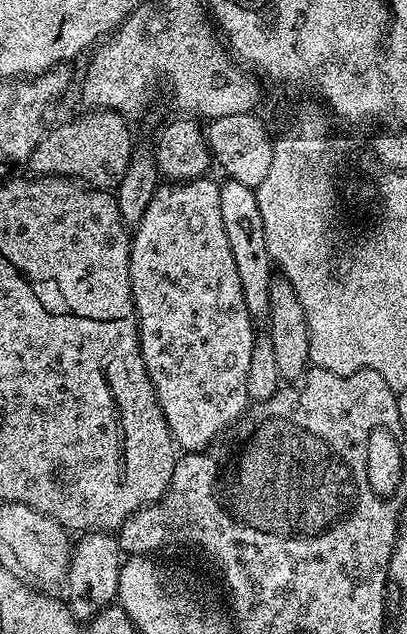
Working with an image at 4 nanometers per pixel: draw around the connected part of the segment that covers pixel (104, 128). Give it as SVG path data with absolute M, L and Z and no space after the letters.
M92 109L84 114L88 115L60 123L45 133L32 151L30 166L40 177L67 177L96 189L115 189L120 186L132 159L134 140L128 128L129 120L114 110Z

